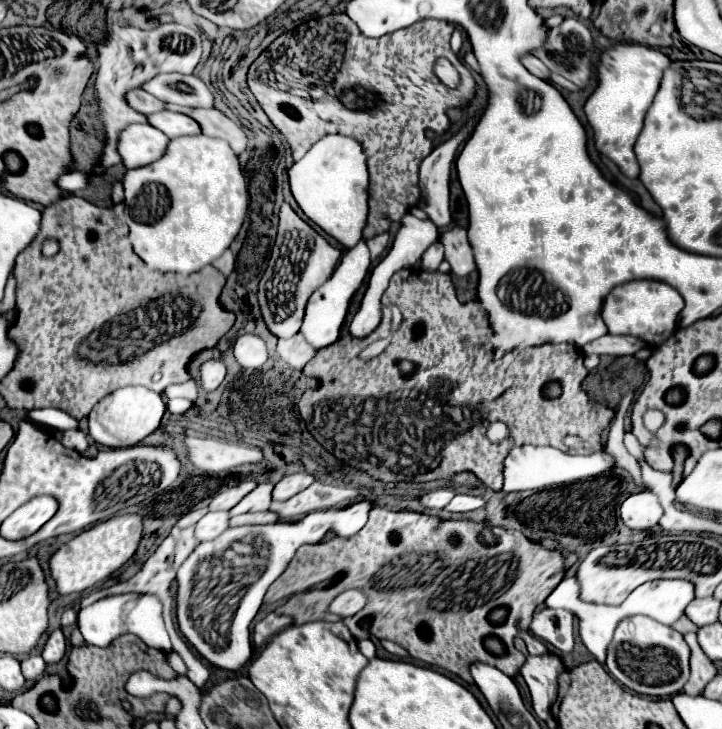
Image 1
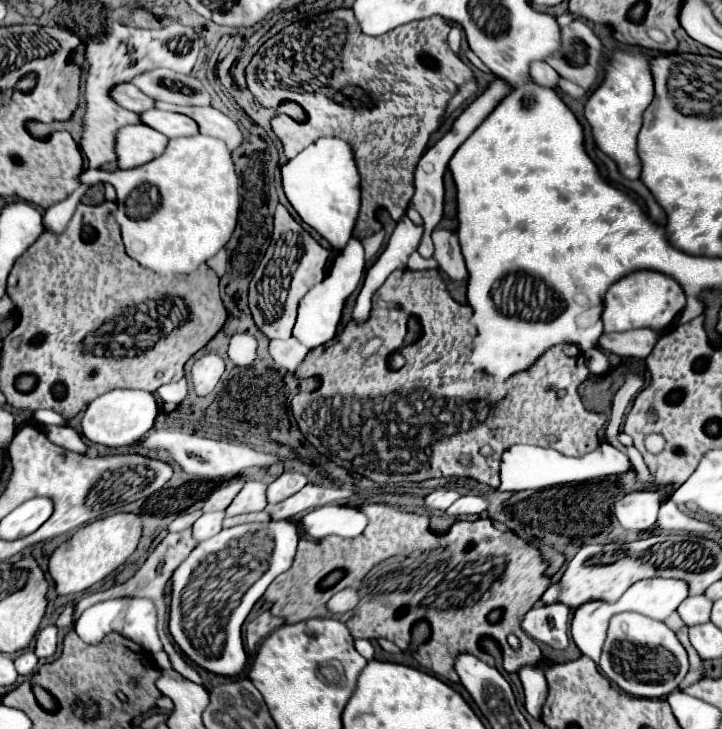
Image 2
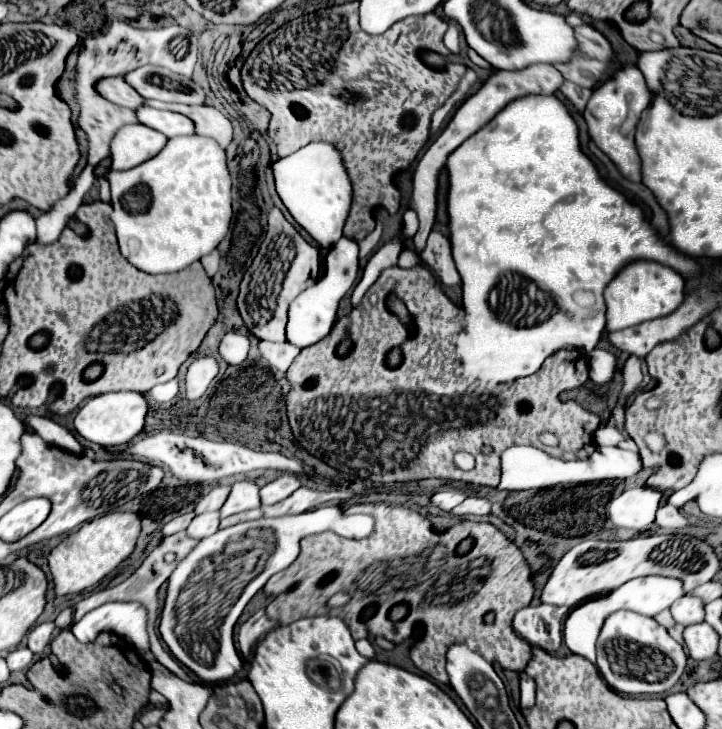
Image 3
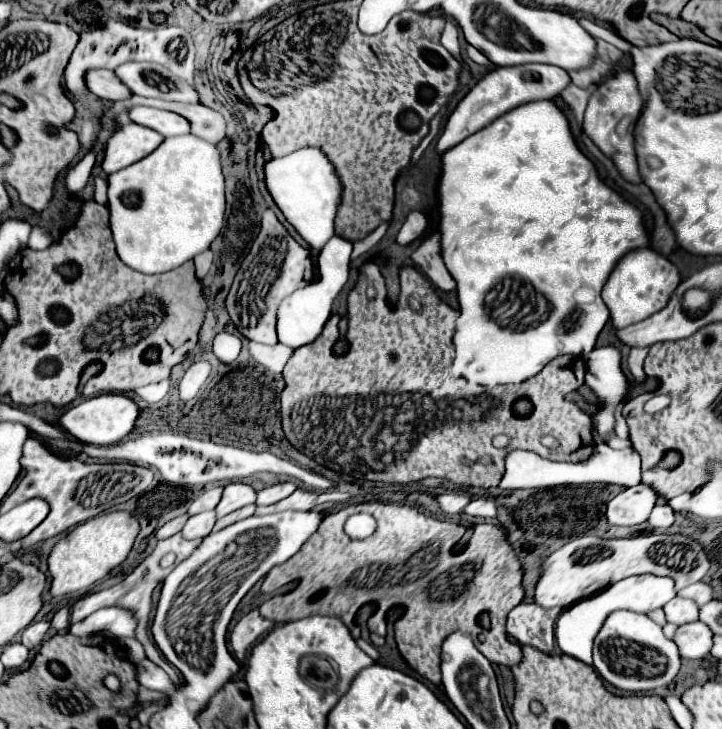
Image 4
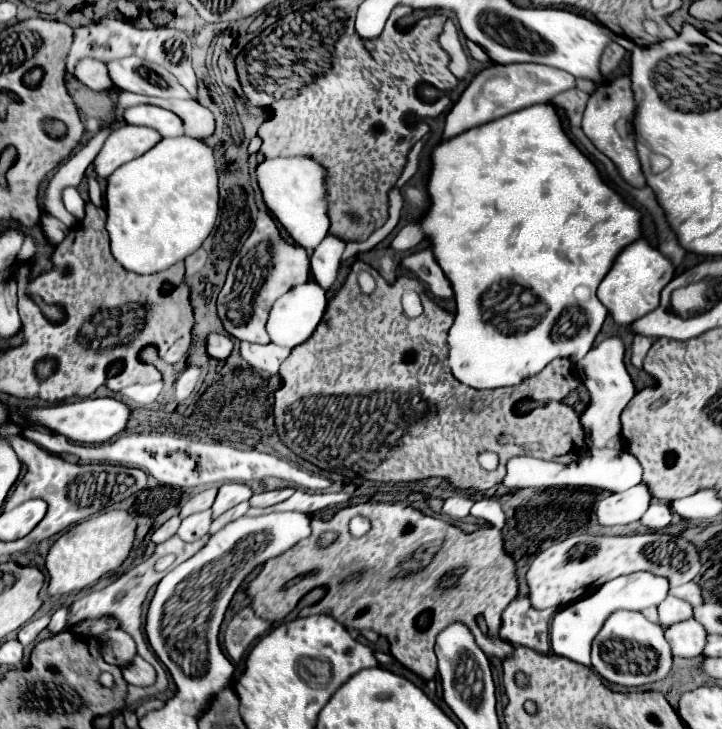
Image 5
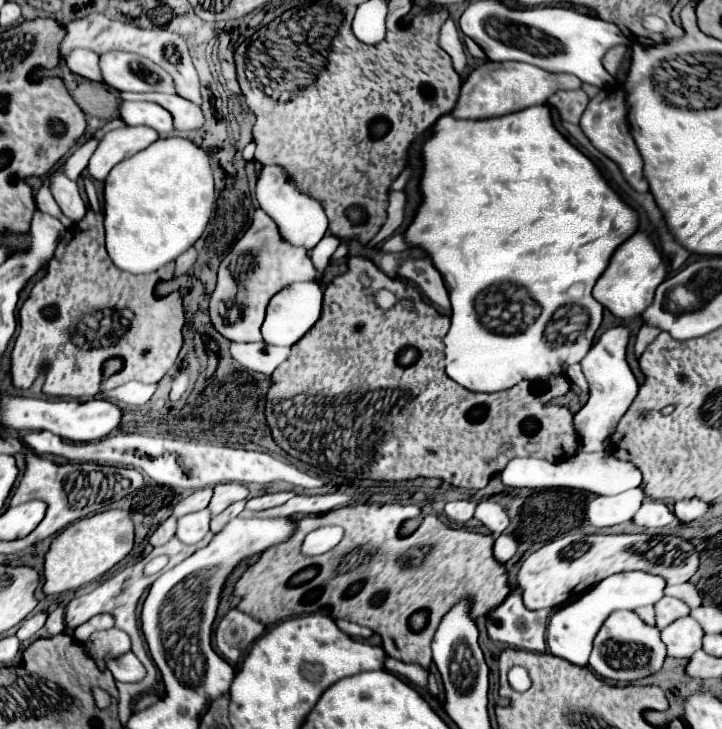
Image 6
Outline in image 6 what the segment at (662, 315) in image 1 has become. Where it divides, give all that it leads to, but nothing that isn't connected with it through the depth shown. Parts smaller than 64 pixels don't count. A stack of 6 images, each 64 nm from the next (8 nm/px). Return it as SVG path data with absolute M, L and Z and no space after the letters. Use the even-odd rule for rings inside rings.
M636 232L614 252L606 272L596 282L592 294L616 318L630 320L634 316L640 316L652 304L652 296L664 278L668 278L668 266L662 260L660 252L654 248L652 240L644 232Z

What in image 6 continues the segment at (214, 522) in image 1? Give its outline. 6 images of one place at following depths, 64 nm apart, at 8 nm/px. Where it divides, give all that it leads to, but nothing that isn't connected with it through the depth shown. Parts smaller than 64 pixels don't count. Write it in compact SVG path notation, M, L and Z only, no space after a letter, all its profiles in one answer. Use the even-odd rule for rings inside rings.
M200 510L196 514L188 514L182 516L178 520L178 530L176 536L184 542L184 544L196 544L200 542L206 532L208 532L208 524L210 524L210 510Z

